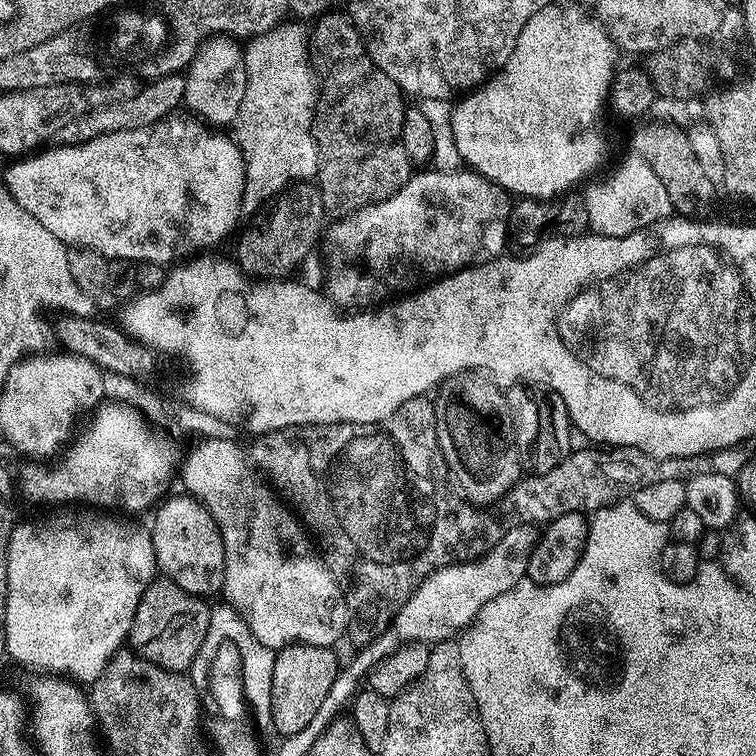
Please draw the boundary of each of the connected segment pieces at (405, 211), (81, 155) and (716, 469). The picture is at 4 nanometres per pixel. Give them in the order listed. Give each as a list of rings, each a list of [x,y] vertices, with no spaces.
[[[428,170],[409,176],[402,190],[390,198],[379,200],[377,204],[367,204],[365,208],[359,208],[349,216],[341,216],[327,225],[322,236],[324,284],[328,287],[328,300],[337,309],[368,310],[383,305],[389,298],[419,289],[423,276],[425,281],[432,282],[459,272],[461,268],[483,264],[503,253],[500,251],[506,245],[506,228],[502,223],[502,212],[500,216],[496,209],[497,189],[473,170],[424,171]]]
[[[171,114],[164,117],[163,120],[154,121],[145,129],[118,130],[114,134],[94,138],[85,144],[66,144],[37,151],[19,162],[9,163],[12,165],[4,172],[3,187],[7,188],[8,193],[16,199],[18,206],[22,206],[27,212],[34,214],[34,218],[38,218],[38,222],[42,222],[42,226],[46,226],[46,230],[50,230],[50,234],[54,234],[58,239],[64,241],[65,245],[93,248],[114,260],[148,261],[152,264],[168,266],[177,258],[188,258],[201,250],[211,249],[208,247],[218,243],[219,240],[226,239],[231,234],[232,227],[240,220],[240,212],[242,213],[244,208],[244,153],[240,151],[240,145],[231,135],[223,136],[220,133],[223,131],[213,130],[203,119],[193,118],[188,114],[180,115]]]
[[[735,444],[734,446],[726,446],[717,452],[706,452],[702,456],[679,456],[669,460],[657,460],[655,456],[647,456],[646,453],[637,448],[612,446],[605,450],[600,446],[577,447],[568,453],[568,457],[562,463],[554,466],[554,470],[539,474],[528,474],[519,481],[520,492],[515,493],[516,504],[520,504],[520,510],[516,516],[524,512],[524,522],[547,522],[554,519],[555,516],[561,516],[565,510],[594,513],[600,508],[605,508],[631,497],[635,492],[646,486],[654,486],[654,482],[670,482],[671,480],[686,482],[698,474],[726,474],[735,478],[742,470],[746,459],[746,451],[744,452],[744,450],[746,450],[744,444]]]

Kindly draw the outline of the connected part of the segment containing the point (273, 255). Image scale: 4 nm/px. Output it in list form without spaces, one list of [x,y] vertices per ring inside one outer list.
[[[312,182],[290,183],[263,211],[253,216],[256,217],[253,218],[252,225],[241,234],[240,241],[236,244],[234,259],[245,272],[258,278],[280,278],[285,274],[291,273],[288,271],[291,268],[298,267],[311,254],[312,247],[315,244],[317,247],[318,241],[322,236],[322,229],[326,224],[324,205],[320,203],[320,190]]]

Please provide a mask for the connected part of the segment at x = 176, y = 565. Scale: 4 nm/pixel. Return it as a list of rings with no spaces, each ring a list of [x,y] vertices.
[[[181,494],[181,496],[169,495],[155,509],[156,521],[150,524],[152,534],[152,545],[156,551],[156,563],[159,571],[167,579],[173,580],[174,583],[182,586],[184,590],[194,593],[201,598],[211,597],[211,592],[219,593],[224,586],[224,543],[220,527],[217,526],[216,520],[208,512],[208,507],[201,504],[194,496]]]

